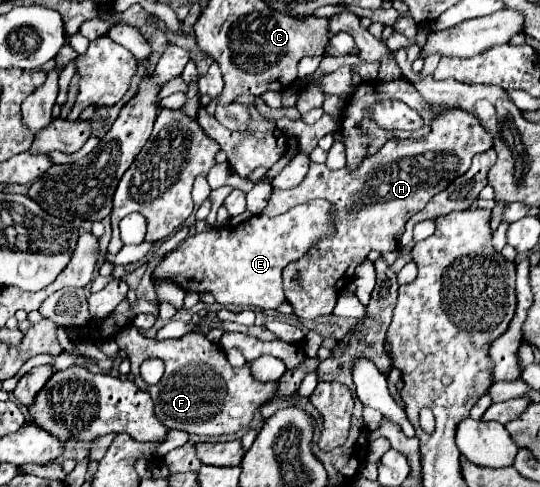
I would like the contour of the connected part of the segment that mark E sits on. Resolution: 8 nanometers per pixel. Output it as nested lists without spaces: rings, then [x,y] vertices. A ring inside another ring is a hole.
[[[314,199],[276,217],[254,215],[236,227],[208,229],[190,235],[178,245],[178,249],[162,259],[152,273],[152,279],[168,279],[192,293],[210,291],[220,305],[254,305],[274,311],[286,301],[282,269],[288,263],[298,261],[318,239],[334,233],[334,227],[330,225],[330,209],[332,205],[328,201]]]

